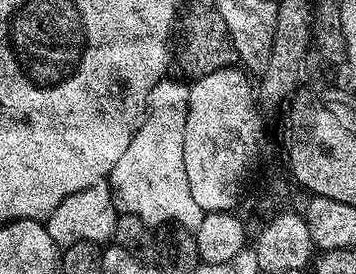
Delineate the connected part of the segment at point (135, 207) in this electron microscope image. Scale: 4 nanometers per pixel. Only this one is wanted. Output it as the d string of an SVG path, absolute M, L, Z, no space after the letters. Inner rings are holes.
M161 79L153 86L147 99L147 116L117 166L113 166L109 183L120 213L141 218L152 226L165 224L194 230L201 226L204 211L192 197L185 172L185 124L190 90L182 79L171 79Z

